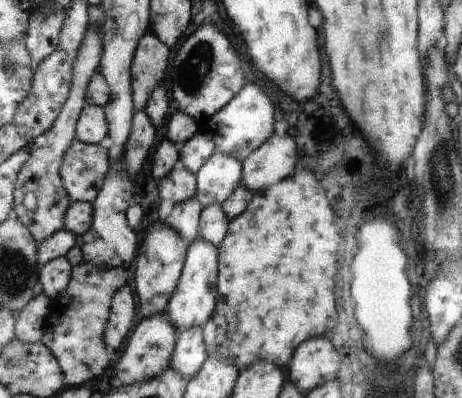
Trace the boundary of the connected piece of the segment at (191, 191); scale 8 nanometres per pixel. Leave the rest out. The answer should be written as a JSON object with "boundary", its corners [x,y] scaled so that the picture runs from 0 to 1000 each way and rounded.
{"boundary":[[[385,405],[364,442],[348,447],[342,472],[348,503],[364,503],[374,518],[413,505],[429,485],[422,442],[394,417],[394,405]]]}

